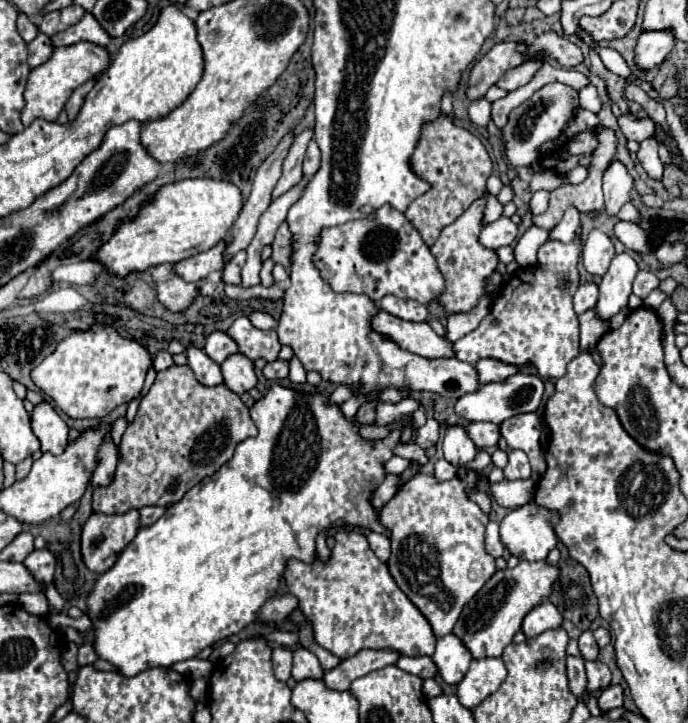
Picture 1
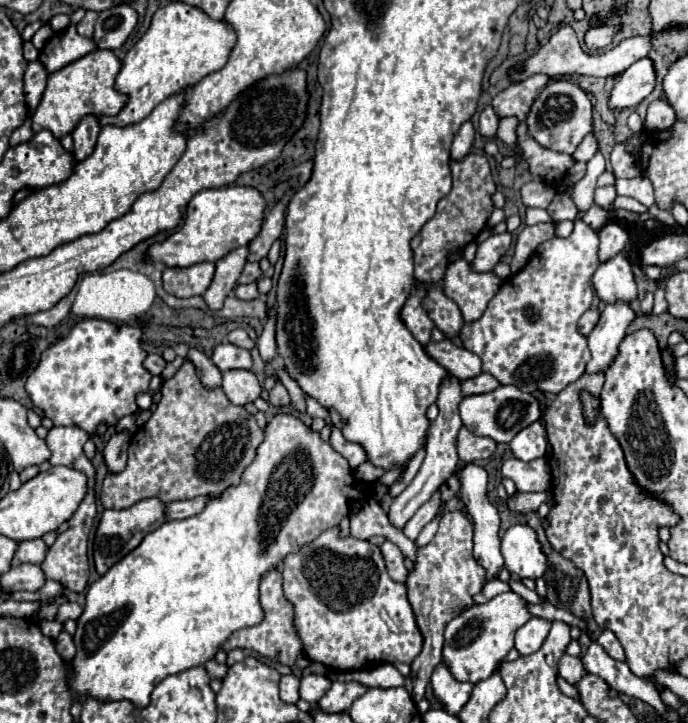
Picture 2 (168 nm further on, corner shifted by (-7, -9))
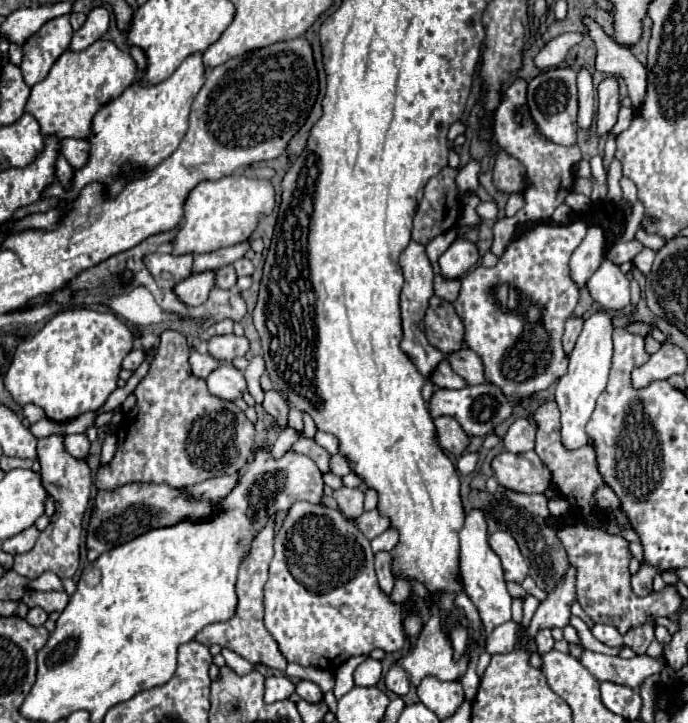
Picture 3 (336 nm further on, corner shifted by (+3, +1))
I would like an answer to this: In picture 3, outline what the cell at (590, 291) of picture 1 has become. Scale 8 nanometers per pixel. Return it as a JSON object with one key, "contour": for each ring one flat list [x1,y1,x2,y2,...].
{"contour":[[570,316,570,318,566,320,566,330,564,330,564,338,562,338,566,354,572,352,574,344,576,344,576,338,578,338,578,334,580,334,580,330,582,330,582,322,584,322,584,320,582,320,580,316]]}

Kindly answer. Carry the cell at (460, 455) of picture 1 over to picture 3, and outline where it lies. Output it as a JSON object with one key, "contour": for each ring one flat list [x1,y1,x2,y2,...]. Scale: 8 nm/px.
{"contour":[[474,508,474,510,466,512,466,522,460,530,460,576,462,576,466,594,470,596,470,600,474,602,474,606,480,612,486,634,490,634,496,626,510,620,512,596,506,590,506,580,504,580,502,566,498,562,498,556,494,554,494,550,490,550,486,528,488,528,486,516,482,514,482,510]]}

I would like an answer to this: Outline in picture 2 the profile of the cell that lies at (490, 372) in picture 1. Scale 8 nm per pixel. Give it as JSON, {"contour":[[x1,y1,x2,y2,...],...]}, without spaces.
{"contour":[[480,374,480,376,472,378,472,380,464,380,464,382,460,382,460,386,462,386,462,394,464,394,464,396,474,396,474,394,492,392,492,390,496,390,500,384,498,384,498,380,496,380,494,376]]}

